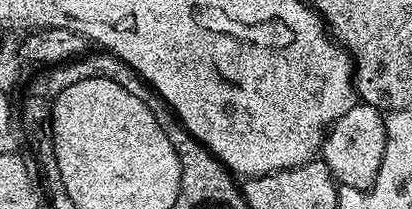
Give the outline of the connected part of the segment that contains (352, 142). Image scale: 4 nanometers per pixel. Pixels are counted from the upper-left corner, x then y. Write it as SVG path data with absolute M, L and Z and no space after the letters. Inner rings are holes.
M358 101L331 125L326 140L322 143L320 157L341 186L352 186L365 191L376 181L385 152L386 115L377 107Z

